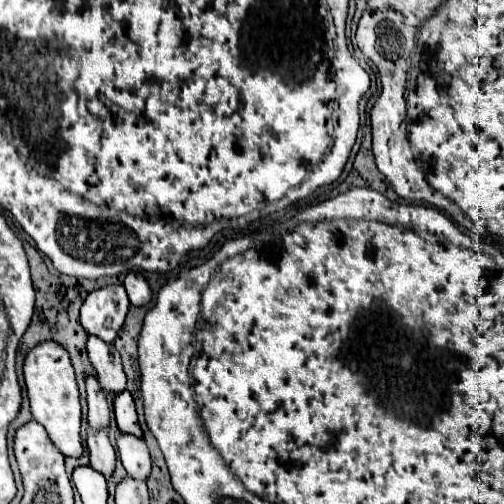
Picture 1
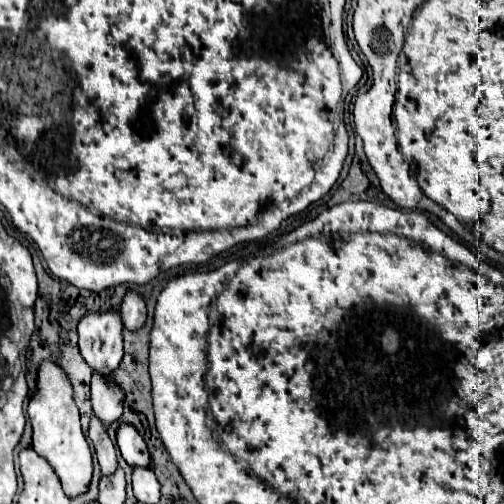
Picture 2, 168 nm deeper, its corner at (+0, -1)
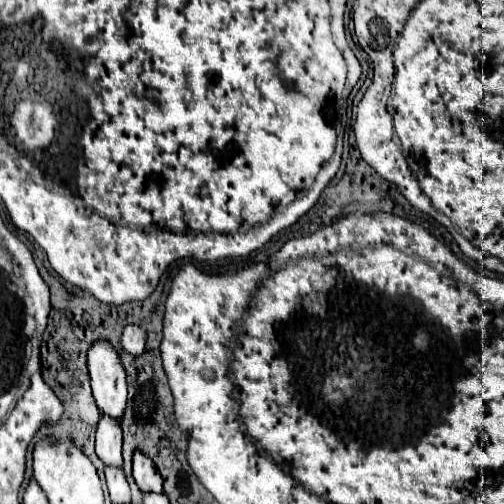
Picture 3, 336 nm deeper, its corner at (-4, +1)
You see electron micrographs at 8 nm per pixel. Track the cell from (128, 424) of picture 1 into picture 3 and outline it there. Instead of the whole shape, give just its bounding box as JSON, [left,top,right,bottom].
[132,452,162,494]

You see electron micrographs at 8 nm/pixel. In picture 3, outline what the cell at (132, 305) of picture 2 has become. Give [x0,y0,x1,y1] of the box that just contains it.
[122,326,146,358]

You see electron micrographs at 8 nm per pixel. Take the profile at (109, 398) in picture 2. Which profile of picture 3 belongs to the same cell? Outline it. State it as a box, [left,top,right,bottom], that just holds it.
[96,418,122,468]

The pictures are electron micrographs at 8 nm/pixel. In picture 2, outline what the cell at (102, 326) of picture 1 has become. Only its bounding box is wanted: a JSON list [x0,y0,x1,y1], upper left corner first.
[78,308,122,376]

